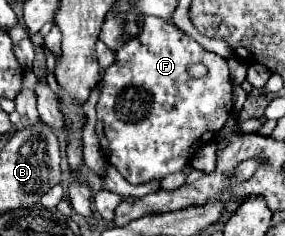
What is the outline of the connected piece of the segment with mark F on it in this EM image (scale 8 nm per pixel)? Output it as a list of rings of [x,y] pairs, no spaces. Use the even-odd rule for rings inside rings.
[[[145,16],[143,22],[141,36],[119,46],[113,66],[101,74],[95,126],[107,162],[131,184],[143,184],[153,178],[161,180],[167,174],[181,170],[193,158],[197,148],[219,134],[233,110],[233,82],[225,58],[203,50],[191,36],[161,18]],[[191,62],[203,62],[209,72],[203,78],[191,78],[187,74],[187,64]]]

